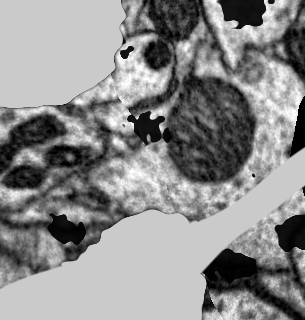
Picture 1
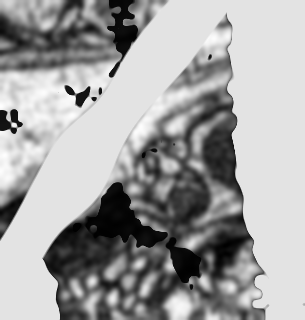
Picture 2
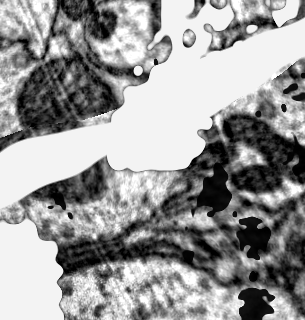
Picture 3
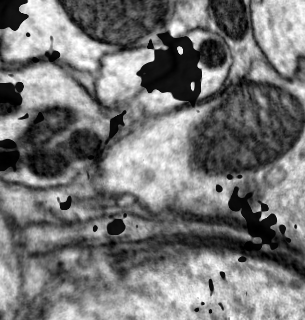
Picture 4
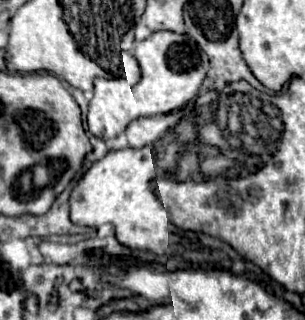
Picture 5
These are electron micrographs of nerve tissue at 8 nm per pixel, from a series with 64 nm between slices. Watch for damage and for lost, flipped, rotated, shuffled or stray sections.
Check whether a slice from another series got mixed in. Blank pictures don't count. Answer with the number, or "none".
2

